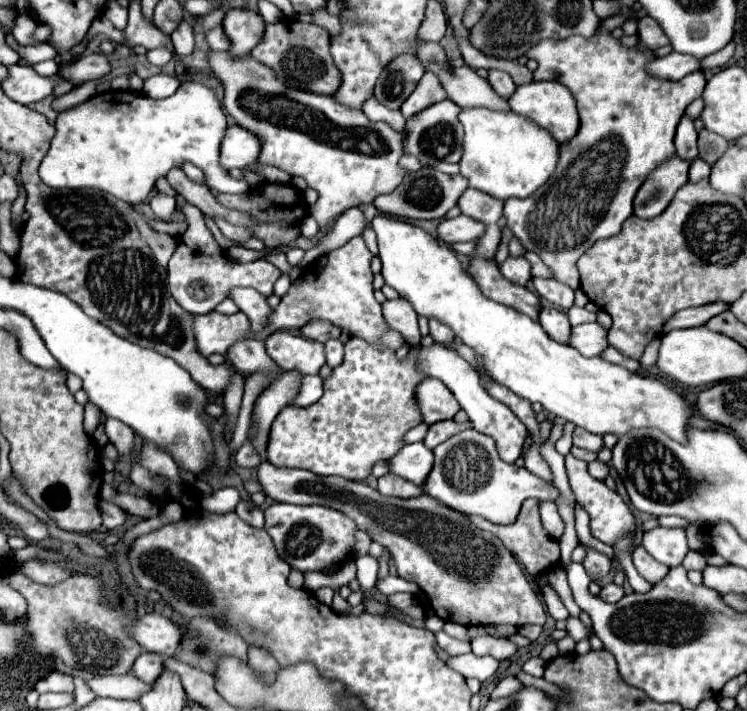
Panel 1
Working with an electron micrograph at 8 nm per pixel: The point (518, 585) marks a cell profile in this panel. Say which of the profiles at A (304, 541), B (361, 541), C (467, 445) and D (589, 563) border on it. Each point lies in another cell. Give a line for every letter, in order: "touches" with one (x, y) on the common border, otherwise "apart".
A: touches (322, 505)
B: touches (366, 533)
C: touches (445, 504)
D: apart

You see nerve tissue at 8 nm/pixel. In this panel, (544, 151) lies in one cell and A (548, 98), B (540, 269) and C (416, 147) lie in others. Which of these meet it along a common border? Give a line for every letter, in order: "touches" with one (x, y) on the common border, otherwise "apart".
A: touches (536, 123)
B: apart
C: touches (463, 134)

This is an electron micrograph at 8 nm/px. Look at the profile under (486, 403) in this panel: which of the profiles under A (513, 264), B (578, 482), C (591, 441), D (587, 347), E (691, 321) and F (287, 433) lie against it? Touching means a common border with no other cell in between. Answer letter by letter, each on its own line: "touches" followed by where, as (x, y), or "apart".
A: apart
B: apart
C: apart
D: apart
E: apart
F: touches (415, 367)

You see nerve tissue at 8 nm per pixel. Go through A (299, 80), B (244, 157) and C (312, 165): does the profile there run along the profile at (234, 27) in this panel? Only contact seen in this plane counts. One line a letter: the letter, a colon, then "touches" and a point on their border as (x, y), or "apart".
A: touches (260, 39)
B: apart
C: touches (237, 57)

